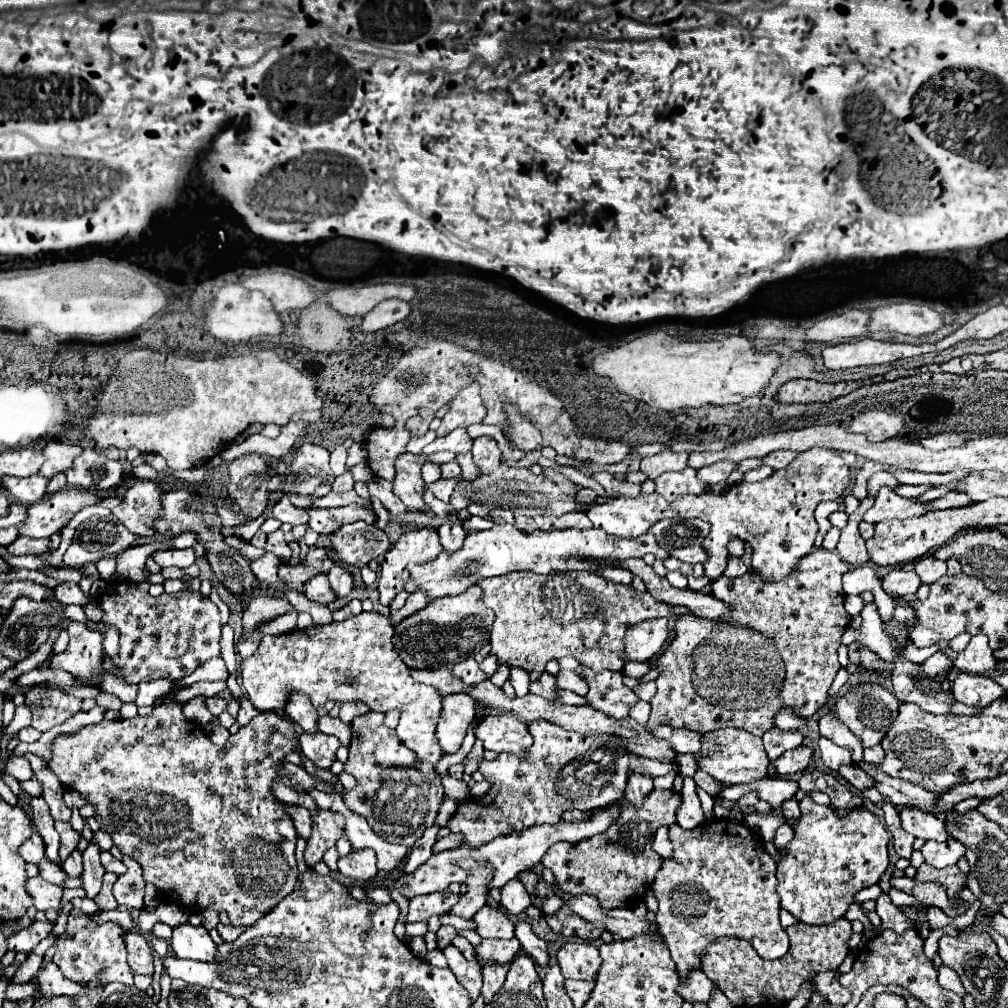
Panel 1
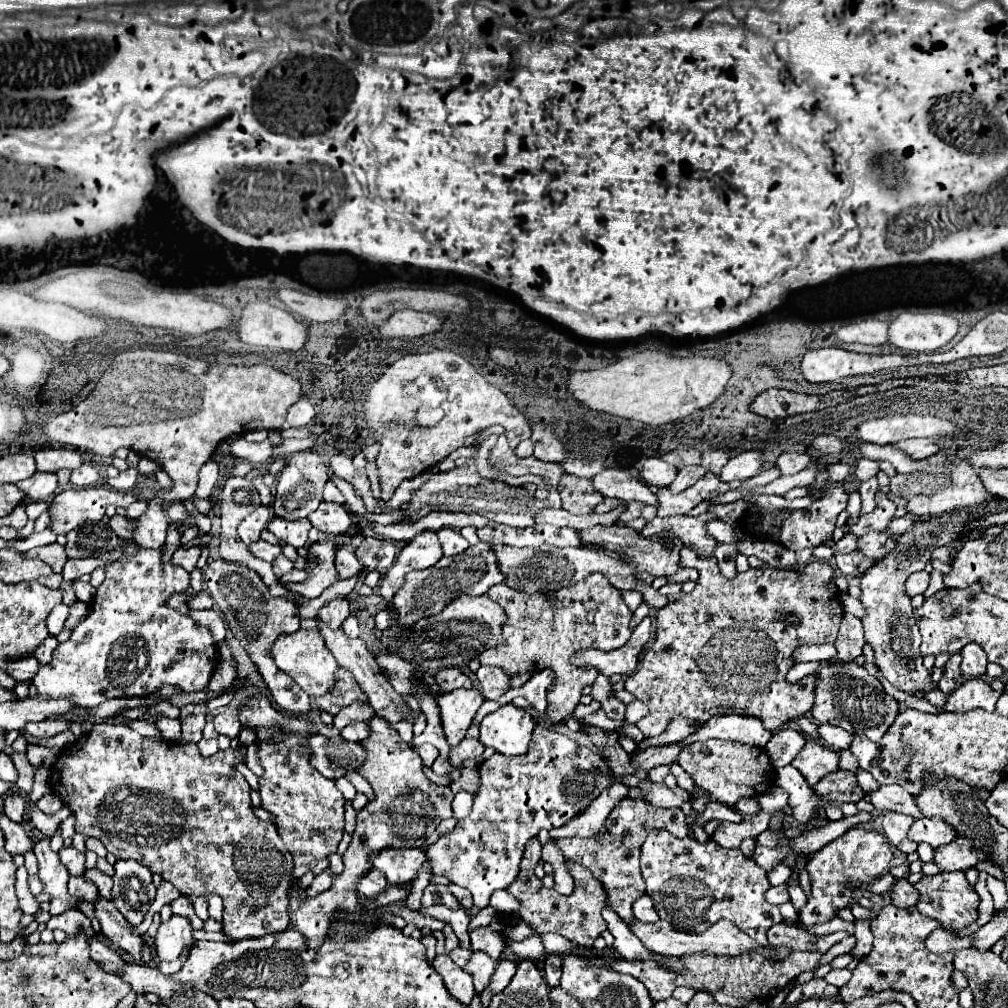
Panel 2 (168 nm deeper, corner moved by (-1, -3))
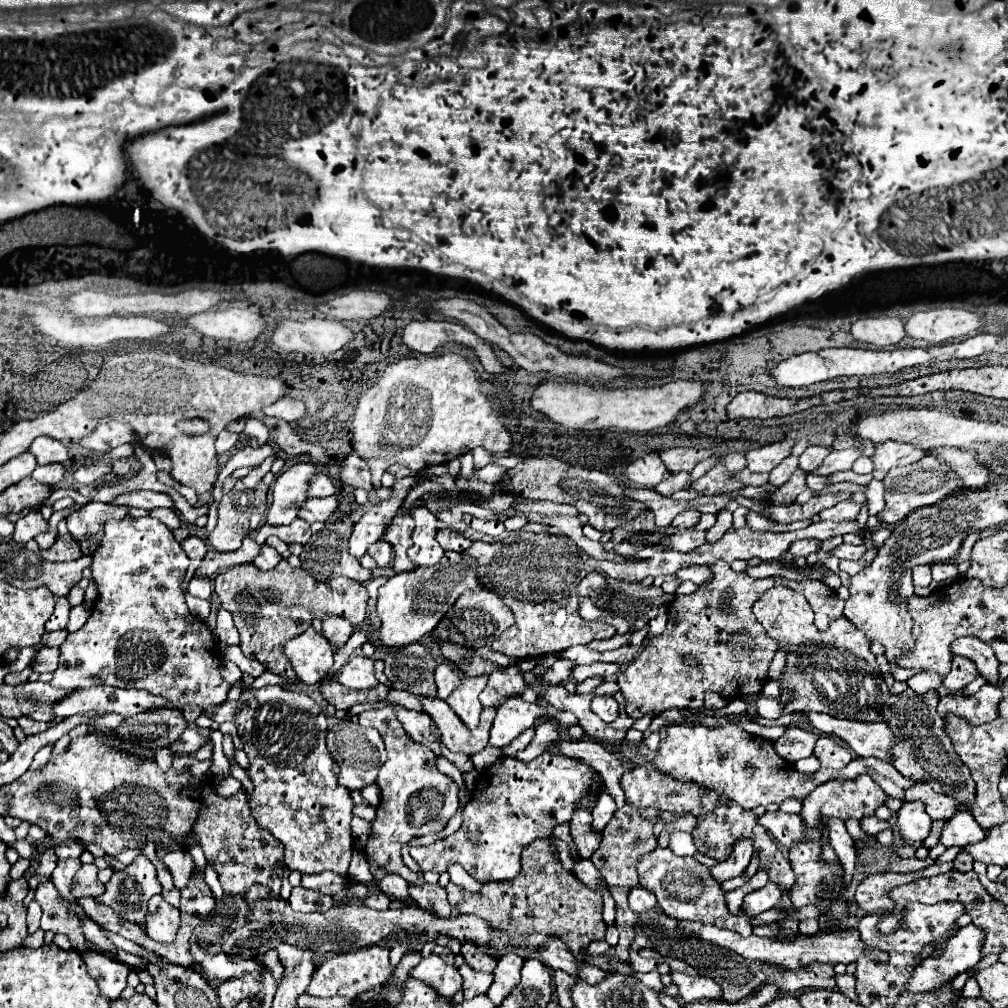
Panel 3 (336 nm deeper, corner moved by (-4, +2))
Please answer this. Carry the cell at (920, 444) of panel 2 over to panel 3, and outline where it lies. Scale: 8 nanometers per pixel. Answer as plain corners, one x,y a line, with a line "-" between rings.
886,441
876,447
874,459
874,477
884,479
890,467
894,465
908,465
916,463
926,455
926,449
912,445
912,443
898,443
898,441

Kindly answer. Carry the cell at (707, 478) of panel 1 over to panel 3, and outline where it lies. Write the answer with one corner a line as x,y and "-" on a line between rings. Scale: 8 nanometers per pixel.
784,439
778,443
770,443
764,447
754,447
746,453
746,467
750,471
758,471
758,473
768,473
772,471
772,467
776,467
784,457
790,455
790,449
794,447
796,441
792,439

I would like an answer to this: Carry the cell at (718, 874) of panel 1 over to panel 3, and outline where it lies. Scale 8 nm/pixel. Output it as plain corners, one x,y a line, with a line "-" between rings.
656,847
648,855
640,857
638,875
640,875
640,885
656,895
658,905
662,907
664,915
678,919
678,921
690,919
690,921
714,923
724,929
736,931
743,937
752,935
752,931
754,931
752,917
746,915
744,909
740,909
738,915
730,915
730,911
726,907
726,899
724,899
726,891
712,877
710,867
698,863
694,857
678,857
670,847
666,847
666,849

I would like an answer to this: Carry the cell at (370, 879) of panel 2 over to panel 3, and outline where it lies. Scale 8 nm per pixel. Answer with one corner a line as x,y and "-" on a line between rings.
388,873
384,879
380,879
378,889
388,893
390,899
408,899
408,883
396,873

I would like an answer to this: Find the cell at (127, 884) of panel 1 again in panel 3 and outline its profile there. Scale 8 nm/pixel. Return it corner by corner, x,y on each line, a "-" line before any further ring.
138,855
126,869
114,871
112,879
106,883
106,893
98,901
114,907
120,913
122,919
128,919
128,921
134,921
134,923
140,925
146,919
146,915
148,915
148,901
156,893
162,893
162,885
158,881
156,867
150,863
148,857

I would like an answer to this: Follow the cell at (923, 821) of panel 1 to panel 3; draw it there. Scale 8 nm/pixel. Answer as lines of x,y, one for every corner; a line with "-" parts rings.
954,813
950,819
946,819
942,831
940,831
940,843
946,847
954,845
968,845
984,839
984,829
974,821
968,813

